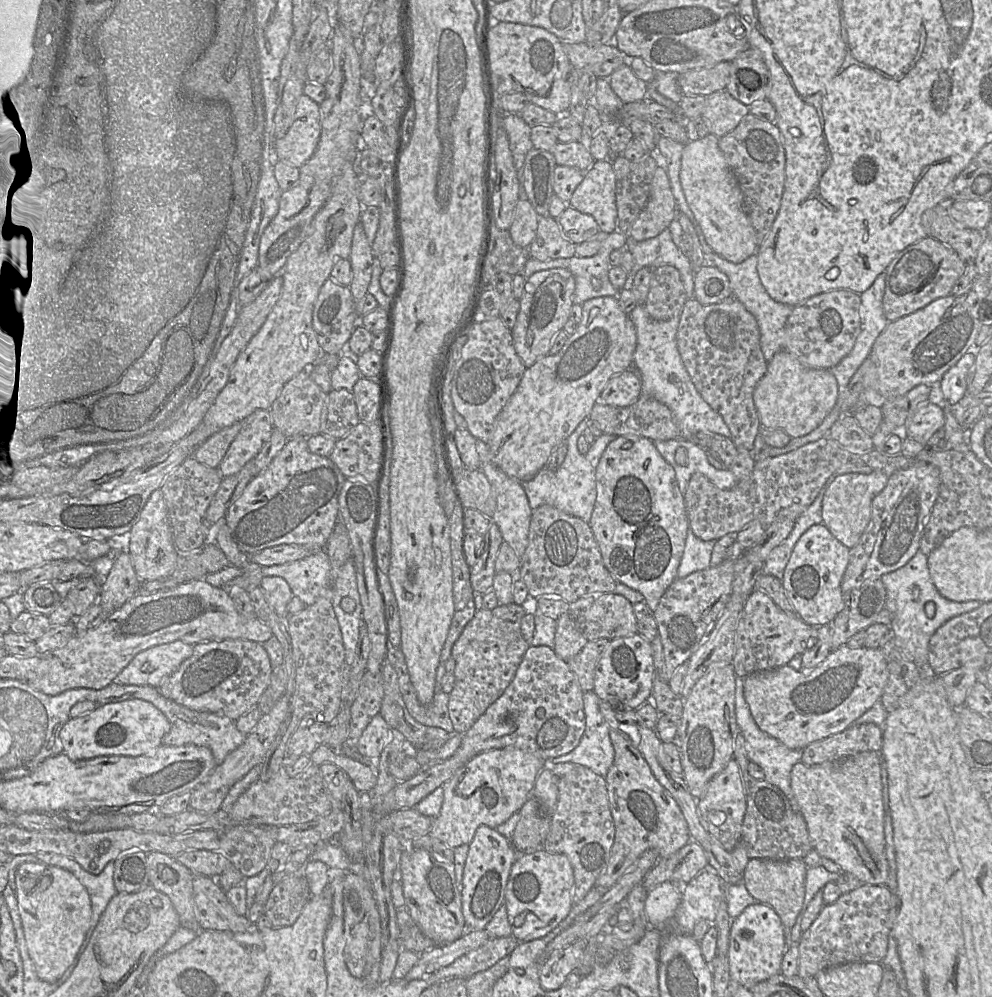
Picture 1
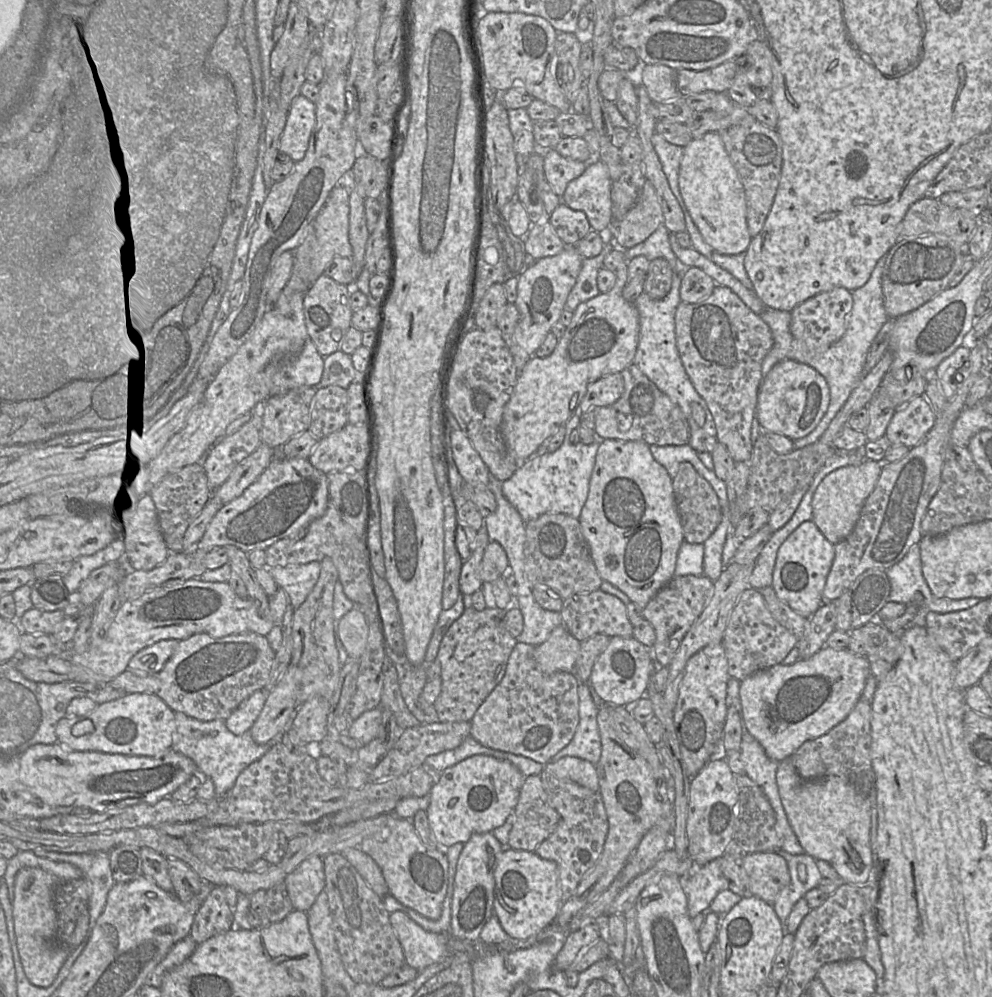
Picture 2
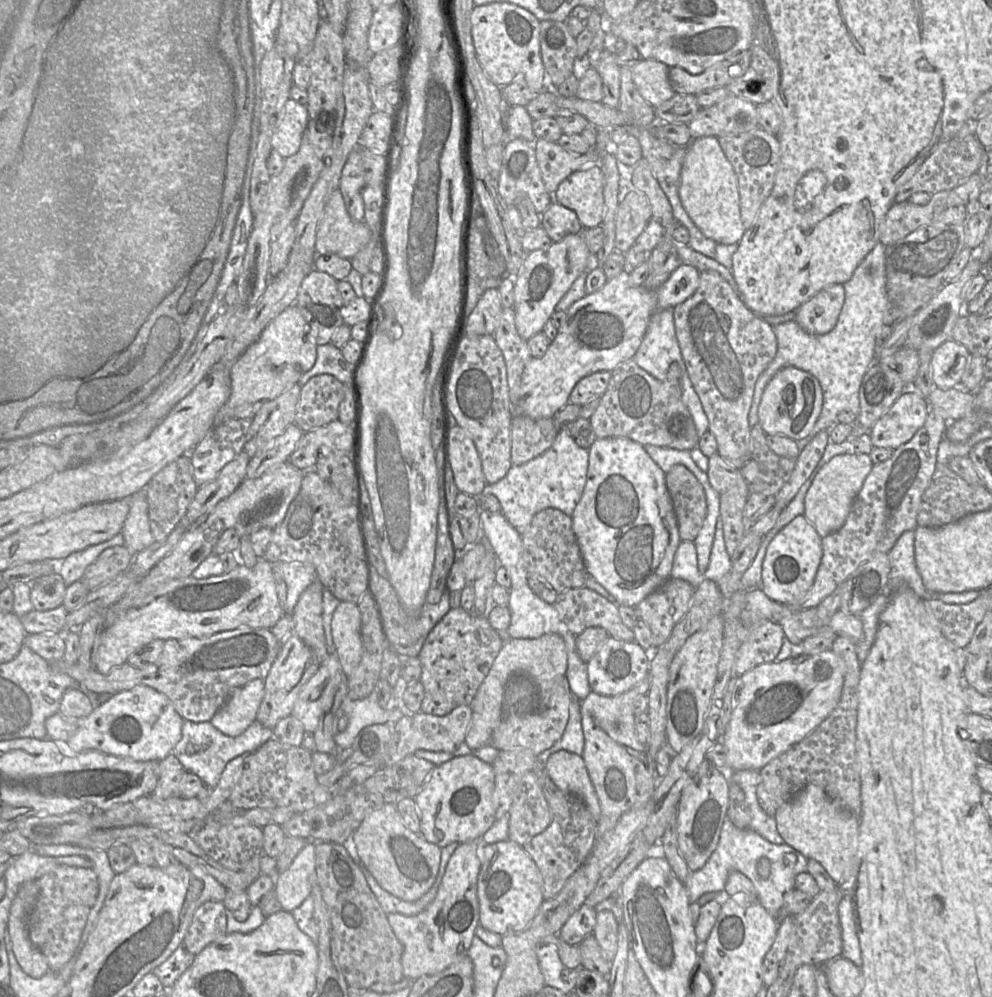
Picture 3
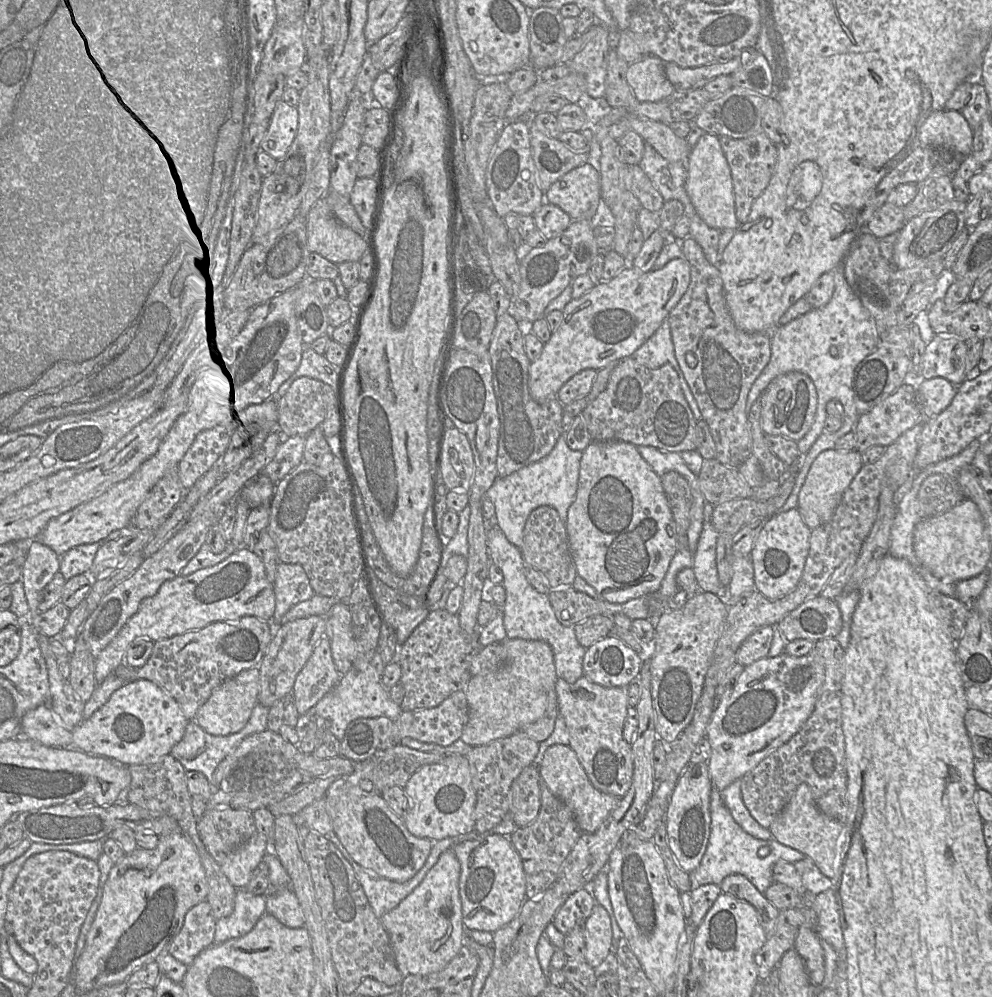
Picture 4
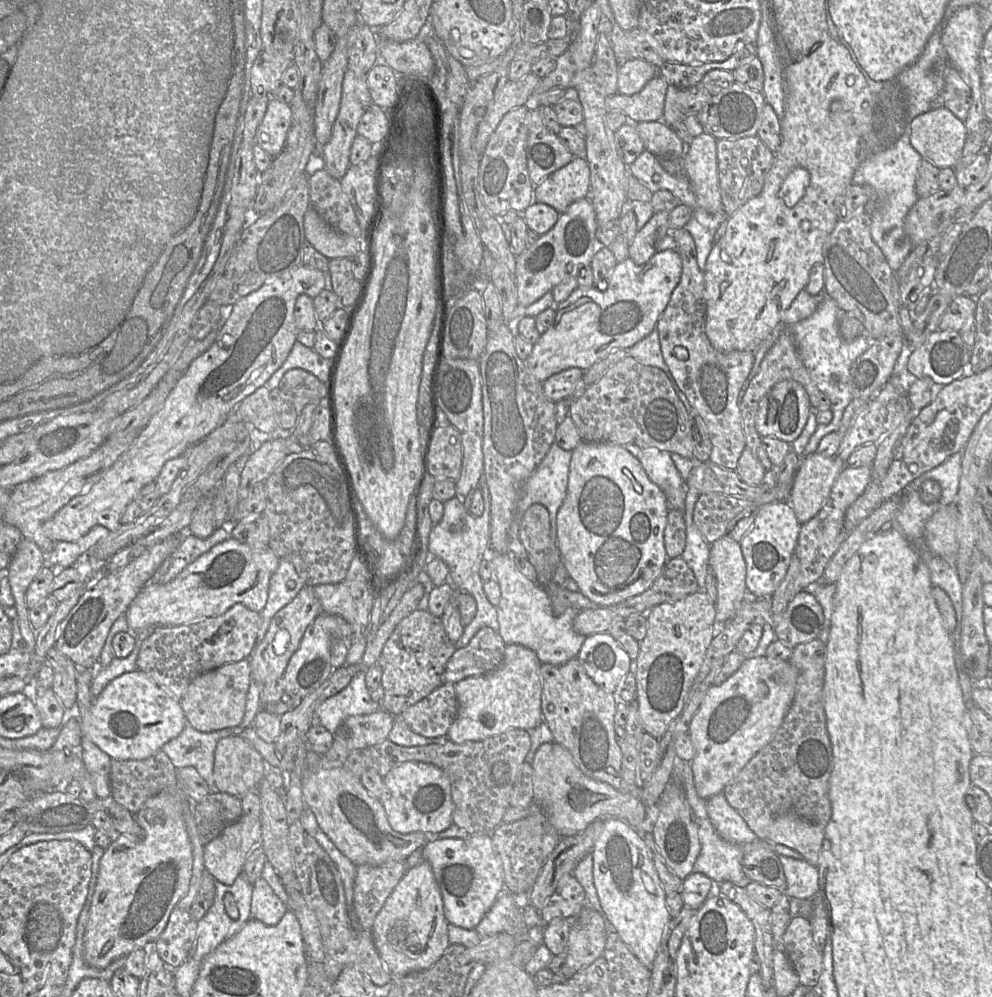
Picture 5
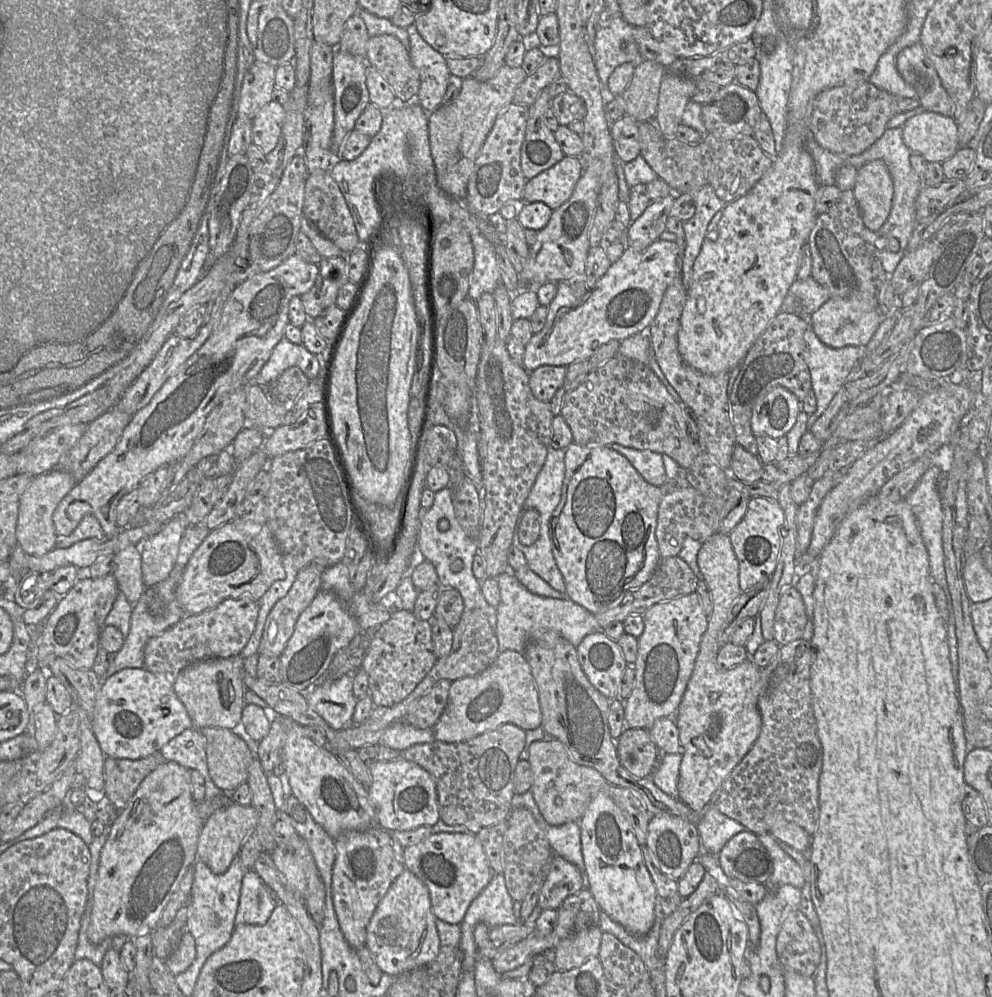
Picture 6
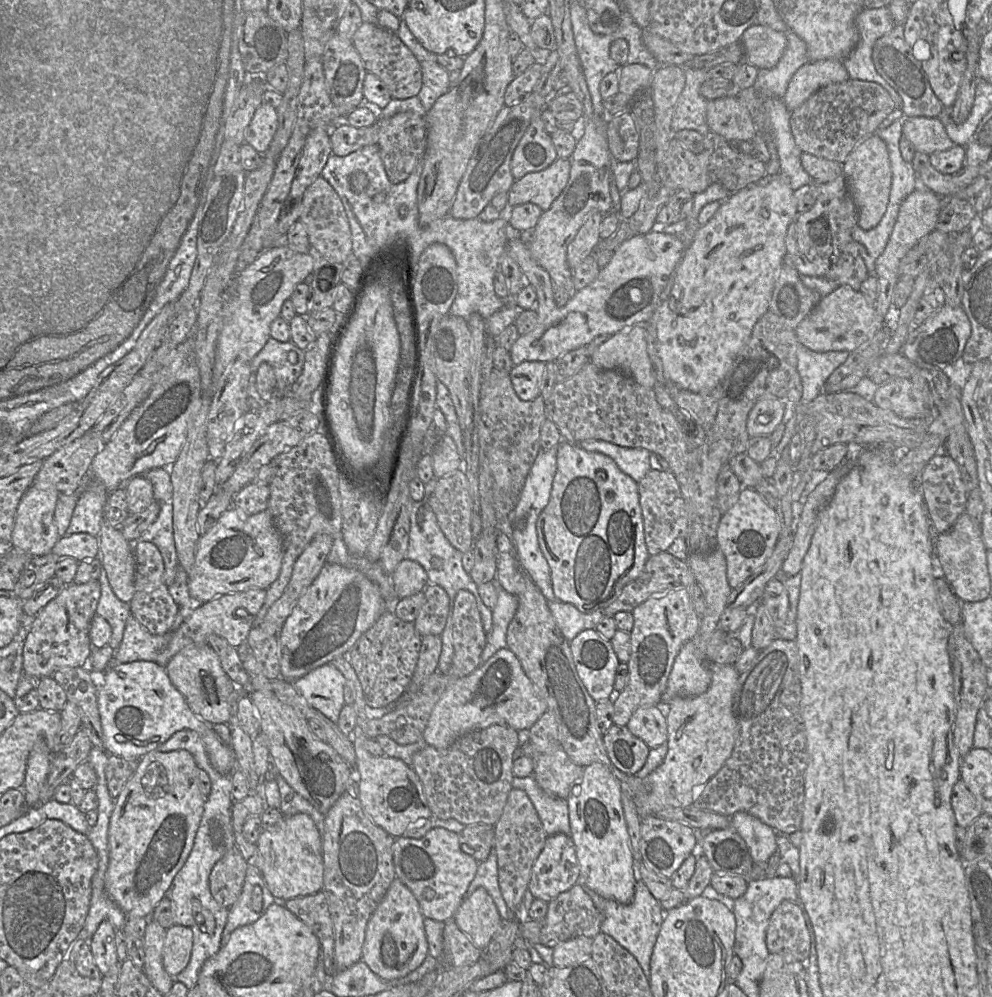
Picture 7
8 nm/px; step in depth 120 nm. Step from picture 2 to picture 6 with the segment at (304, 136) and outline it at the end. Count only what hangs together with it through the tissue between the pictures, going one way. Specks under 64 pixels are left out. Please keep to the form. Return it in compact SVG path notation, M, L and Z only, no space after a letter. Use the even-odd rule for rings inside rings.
M271 101L253 119L252 143L267 155L277 145L286 118L285 108Z

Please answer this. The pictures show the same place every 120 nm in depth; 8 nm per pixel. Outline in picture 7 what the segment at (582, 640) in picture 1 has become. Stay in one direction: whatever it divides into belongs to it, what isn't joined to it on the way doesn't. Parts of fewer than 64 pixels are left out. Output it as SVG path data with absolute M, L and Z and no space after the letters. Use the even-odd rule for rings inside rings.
M503 648L498 650L471 674L457 679L446 689L433 708L422 739L428 746L444 749L460 736L470 731L484 729L492 725L507 725L517 731L530 729L546 711L546 703L536 693L531 680L525 674L516 655L508 648Z

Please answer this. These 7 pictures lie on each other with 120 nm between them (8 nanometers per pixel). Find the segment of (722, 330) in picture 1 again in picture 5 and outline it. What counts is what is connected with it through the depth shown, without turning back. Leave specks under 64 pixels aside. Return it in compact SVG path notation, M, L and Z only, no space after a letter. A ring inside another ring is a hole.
M685 228L670 231L670 235L677 243L682 272L655 326L661 352L673 380L704 421L712 444L709 461L724 469L735 470L746 448L739 407L740 394L754 367L755 352L722 352L712 346L705 333L704 272L697 263L695 242Z

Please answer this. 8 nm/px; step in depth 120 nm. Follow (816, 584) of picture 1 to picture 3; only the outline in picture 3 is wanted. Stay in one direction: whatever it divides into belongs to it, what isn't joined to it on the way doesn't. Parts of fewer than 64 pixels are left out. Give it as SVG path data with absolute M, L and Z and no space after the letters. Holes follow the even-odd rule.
M804 515L795 517L770 542L762 566L760 589L765 595L789 607L799 603L812 587L823 555L822 538Z

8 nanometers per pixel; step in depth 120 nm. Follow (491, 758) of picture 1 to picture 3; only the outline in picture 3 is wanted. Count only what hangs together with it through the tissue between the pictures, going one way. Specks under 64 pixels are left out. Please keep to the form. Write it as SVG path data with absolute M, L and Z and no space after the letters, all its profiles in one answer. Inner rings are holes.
M474 755L458 756L435 766L414 798L420 814L420 835L440 849L453 842L463 843L482 838L496 821L494 790L495 775L492 765Z

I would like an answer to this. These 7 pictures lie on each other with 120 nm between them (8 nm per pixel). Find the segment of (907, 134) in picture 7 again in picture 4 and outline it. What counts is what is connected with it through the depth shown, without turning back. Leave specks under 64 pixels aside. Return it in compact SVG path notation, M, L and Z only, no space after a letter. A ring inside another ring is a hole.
M956 110L931 113L920 127L918 137L923 145L943 147L959 156L970 155L973 147L973 129Z

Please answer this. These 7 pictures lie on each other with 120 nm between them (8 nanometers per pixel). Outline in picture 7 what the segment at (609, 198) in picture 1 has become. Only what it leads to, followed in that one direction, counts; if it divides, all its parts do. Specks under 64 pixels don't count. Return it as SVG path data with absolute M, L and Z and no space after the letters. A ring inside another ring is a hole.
M558 158L546 169L526 174L507 192L508 205L534 203L543 212L547 211L567 185L570 169L569 159Z

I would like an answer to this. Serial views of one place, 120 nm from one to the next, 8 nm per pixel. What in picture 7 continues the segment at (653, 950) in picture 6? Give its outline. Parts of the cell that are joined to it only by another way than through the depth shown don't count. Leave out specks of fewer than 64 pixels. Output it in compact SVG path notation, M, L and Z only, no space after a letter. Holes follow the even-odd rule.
M635 862L634 874L636 878L635 893L632 902L629 904L622 904L613 899L604 898L587 886L582 886L603 916L601 931L614 938L622 947L628 950L637 959L646 977L649 978L651 956L666 911L664 911L661 903L654 898L644 882L641 880L640 873Z

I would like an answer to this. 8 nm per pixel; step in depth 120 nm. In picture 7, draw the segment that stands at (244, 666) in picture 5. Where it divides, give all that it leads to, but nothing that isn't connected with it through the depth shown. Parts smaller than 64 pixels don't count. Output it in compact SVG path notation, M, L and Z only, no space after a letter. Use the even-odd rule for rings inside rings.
M207 644L183 648L170 659L165 670L191 710L201 719L212 724L228 724L232 716L237 715L237 702L245 690L229 678L218 655Z

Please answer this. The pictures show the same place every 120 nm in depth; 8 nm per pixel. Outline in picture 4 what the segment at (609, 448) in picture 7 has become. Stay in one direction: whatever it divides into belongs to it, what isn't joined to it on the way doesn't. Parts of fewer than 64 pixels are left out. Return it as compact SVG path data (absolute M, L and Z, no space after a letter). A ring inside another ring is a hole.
M637 446L637 449L658 476L662 477L669 471L675 471L690 479L692 490L700 489L698 476L687 467L680 453L664 451L651 446Z

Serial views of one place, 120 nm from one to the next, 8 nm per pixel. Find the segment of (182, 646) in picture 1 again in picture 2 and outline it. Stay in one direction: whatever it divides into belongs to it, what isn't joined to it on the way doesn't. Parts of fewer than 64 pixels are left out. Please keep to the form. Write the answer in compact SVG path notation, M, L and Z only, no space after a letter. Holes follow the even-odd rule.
M165 639L145 647L130 659L127 669L141 675L156 674L162 670L178 644L176 639Z

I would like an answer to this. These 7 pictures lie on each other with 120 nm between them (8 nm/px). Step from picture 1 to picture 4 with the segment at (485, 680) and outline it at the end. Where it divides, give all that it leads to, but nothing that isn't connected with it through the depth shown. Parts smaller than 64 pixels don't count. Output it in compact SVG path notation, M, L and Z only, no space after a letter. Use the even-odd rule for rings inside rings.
M444 608L431 610L427 618L420 623L408 639L399 644L397 653L392 663L397 663L401 668L399 684L404 689L404 697L399 705L403 711L433 708L444 701L456 691L464 691L471 679L470 665L475 655L482 648L477 634L467 633L459 623L457 615L450 614Z

